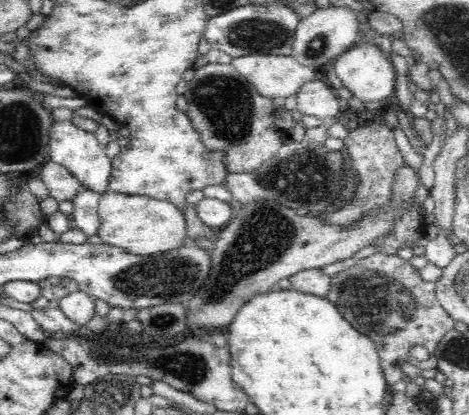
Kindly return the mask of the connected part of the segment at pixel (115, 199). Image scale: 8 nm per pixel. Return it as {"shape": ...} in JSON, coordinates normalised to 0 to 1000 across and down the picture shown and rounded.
{"shape":[[[232,455],[213,472],[209,492],[215,542],[207,566],[220,588],[241,590],[281,612],[348,610],[392,590],[399,571],[394,520],[369,487],[301,467],[249,465]]]}

